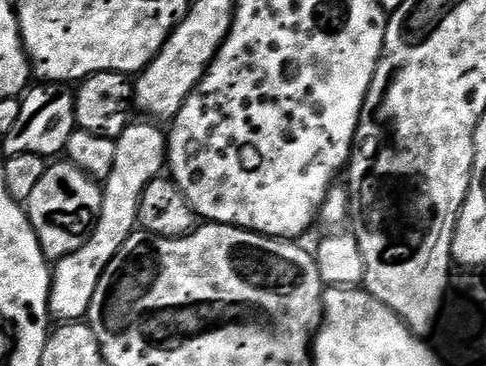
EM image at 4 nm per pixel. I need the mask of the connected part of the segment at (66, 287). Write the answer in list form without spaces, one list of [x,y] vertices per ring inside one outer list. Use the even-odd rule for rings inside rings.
[[[131,123],[116,139],[116,160],[112,175],[102,185],[102,206],[98,222],[90,237],[72,255],[64,255],[53,262],[50,279],[50,316],[58,323],[78,323],[89,314],[92,295],[112,259],[128,243],[128,239],[139,228],[138,212],[144,191],[152,179],[163,176],[168,165],[168,137],[157,124],[137,125]]]

